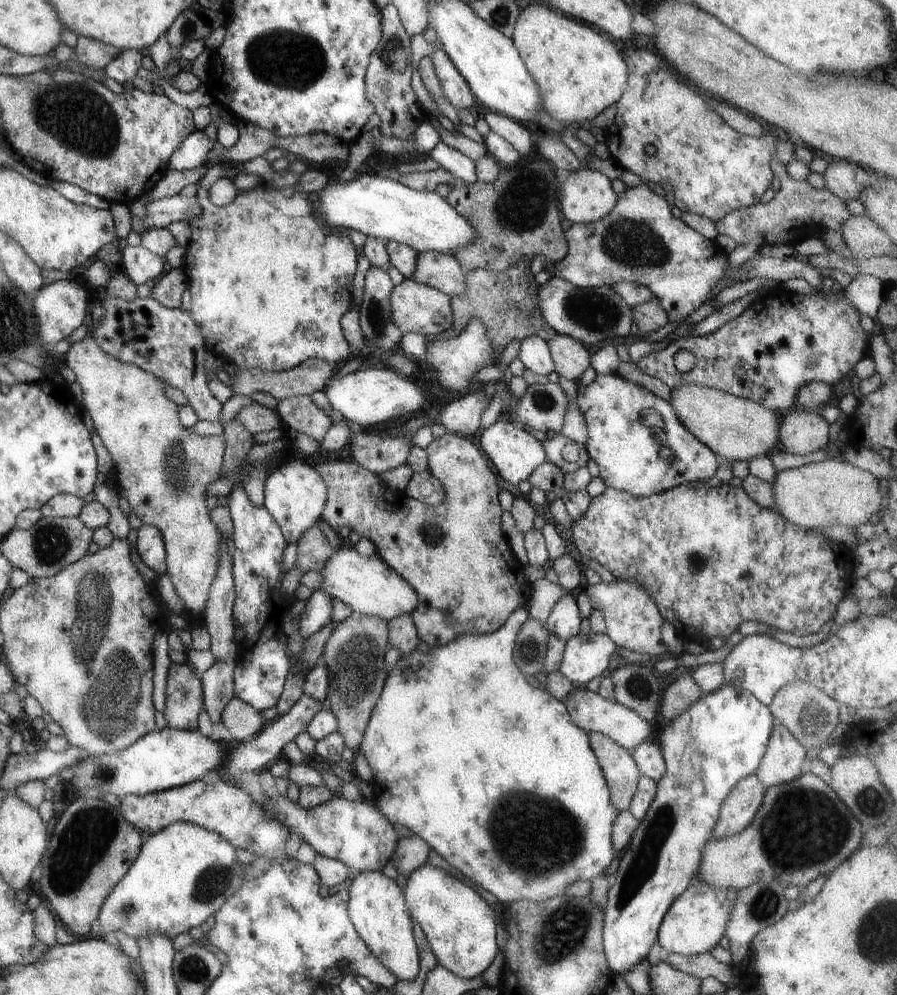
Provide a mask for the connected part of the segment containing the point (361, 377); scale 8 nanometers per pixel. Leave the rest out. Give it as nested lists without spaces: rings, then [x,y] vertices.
[[[365,367],[343,377],[333,374],[327,380],[323,392],[333,411],[341,413],[353,428],[364,431],[377,424],[399,420],[402,415],[413,414],[425,402],[421,390],[412,380],[406,380],[385,367]]]

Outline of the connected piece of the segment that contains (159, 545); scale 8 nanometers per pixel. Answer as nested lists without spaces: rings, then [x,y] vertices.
[[[142,525],[137,529],[136,548],[142,563],[155,571],[157,576],[166,574],[165,550],[161,532],[152,525]]]

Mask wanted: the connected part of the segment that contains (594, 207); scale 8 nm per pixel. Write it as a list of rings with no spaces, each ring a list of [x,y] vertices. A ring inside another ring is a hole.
[[[586,166],[569,172],[569,176],[561,184],[558,184],[560,215],[572,223],[593,223],[600,220],[613,209],[616,198],[610,181],[601,172],[589,170]]]

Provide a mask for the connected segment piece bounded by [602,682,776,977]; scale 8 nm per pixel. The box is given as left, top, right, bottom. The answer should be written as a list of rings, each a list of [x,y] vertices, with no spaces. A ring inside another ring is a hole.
[[[725,682],[721,689],[702,694],[700,700],[661,732],[659,746],[666,770],[656,782],[656,794],[647,813],[623,850],[625,852],[620,858],[614,882],[607,890],[604,904],[602,946],[607,969],[613,977],[623,977],[647,959],[665,912],[696,874],[701,850],[711,837],[721,802],[737,780],[754,774],[775,726],[776,720],[767,705],[760,704],[749,692],[739,691]]]

